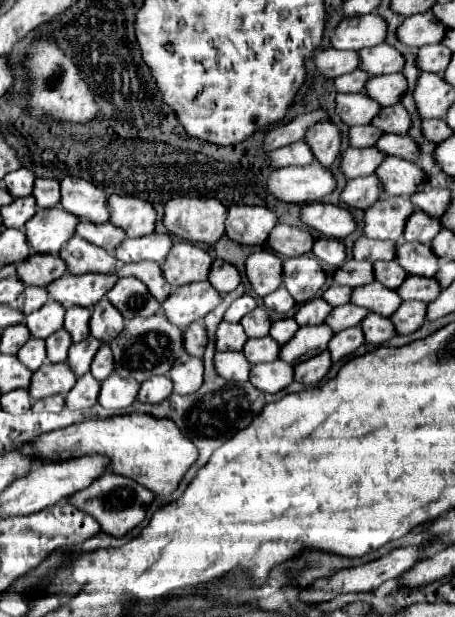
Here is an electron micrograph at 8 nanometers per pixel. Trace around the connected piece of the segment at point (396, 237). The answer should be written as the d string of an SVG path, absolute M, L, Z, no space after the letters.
M384 197L364 213L364 235L382 241L402 241L406 217L414 211L408 197Z

